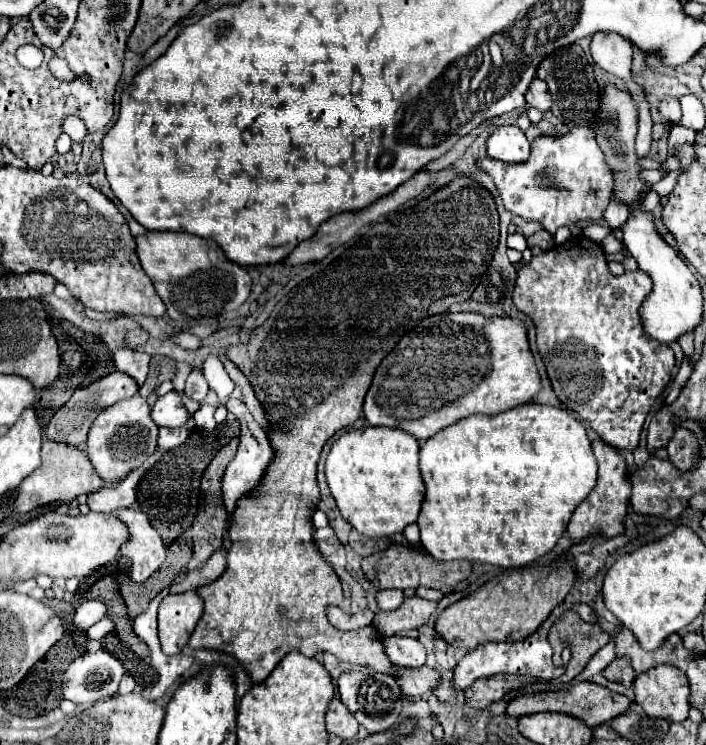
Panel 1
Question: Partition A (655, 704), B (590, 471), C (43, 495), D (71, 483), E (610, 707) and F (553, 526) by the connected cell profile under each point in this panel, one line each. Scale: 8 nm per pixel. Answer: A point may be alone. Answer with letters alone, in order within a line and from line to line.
A
B F
C D
E

